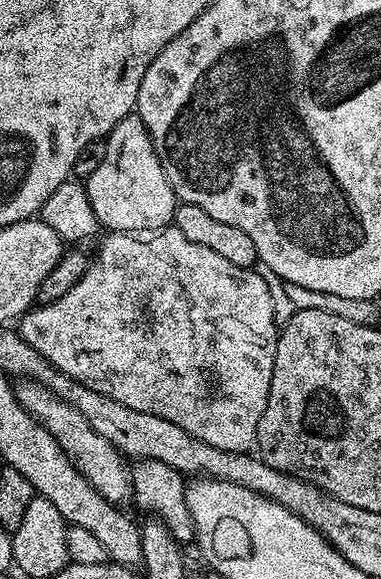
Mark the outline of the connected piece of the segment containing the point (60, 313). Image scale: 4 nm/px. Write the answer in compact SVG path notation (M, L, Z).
M174 227L158 230L154 235L132 235L130 233L106 234L107 238L99 245L95 257L90 258L87 270L81 280L61 299L48 305L39 305L23 314L18 322L17 331L40 353L54 369L60 369L67 377L79 381L87 389L97 391L101 395L109 395L109 399L117 399L117 403L125 403L125 407L133 407L133 411L145 411L149 415L161 415L161 419L169 419L169 423L177 423L177 427L185 427L189 435L209 443L209 447L221 447L221 451L246 453L254 446L257 435L257 423L261 423L261 415L265 412L265 403L269 399L269 383L273 379L273 359L277 355L280 326L276 324L273 311L273 299L261 275L254 269L237 267L229 263L221 255L215 254L210 247L201 247L192 243L186 235L181 235Z

